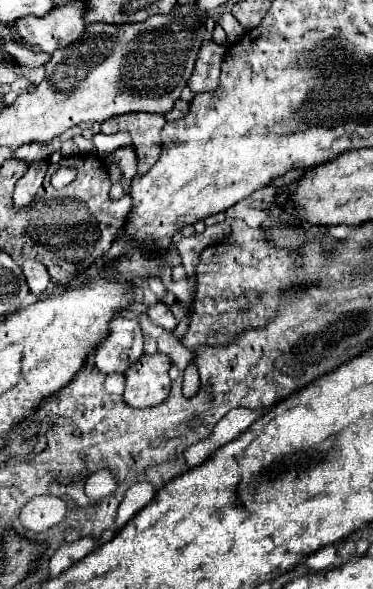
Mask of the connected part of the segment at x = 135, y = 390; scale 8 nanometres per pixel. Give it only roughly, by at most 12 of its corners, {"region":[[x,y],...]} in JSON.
{"region":[[144,353],[126,373],[124,401],[160,405],[172,385],[166,355]]}

